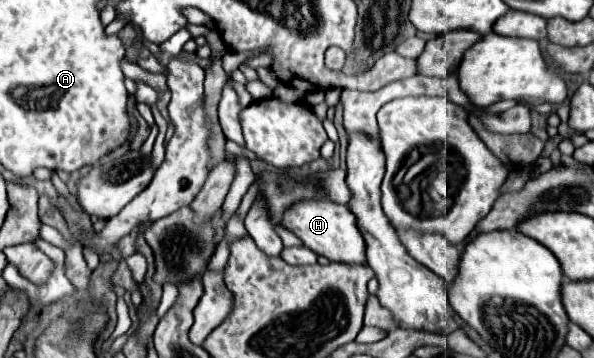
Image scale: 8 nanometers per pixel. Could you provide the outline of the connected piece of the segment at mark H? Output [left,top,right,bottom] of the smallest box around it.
[281,200,367,262]

